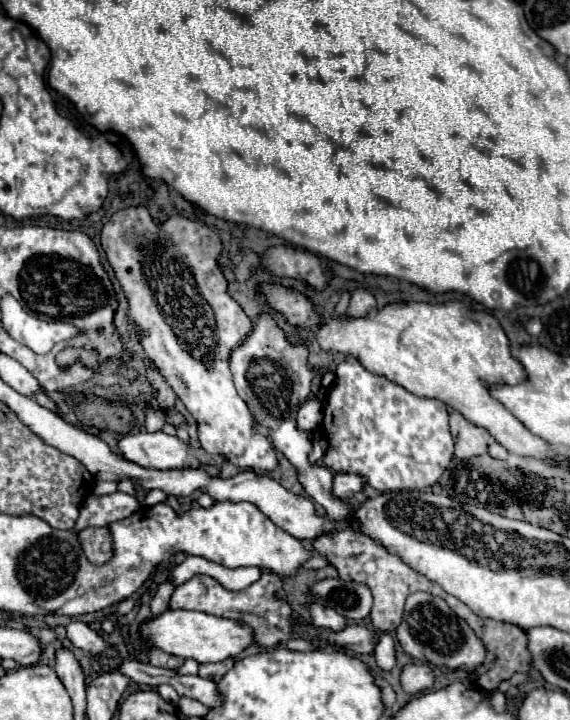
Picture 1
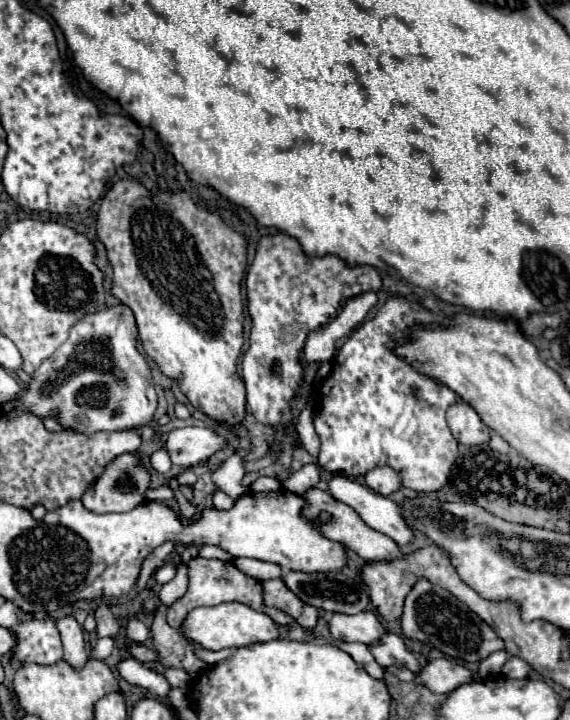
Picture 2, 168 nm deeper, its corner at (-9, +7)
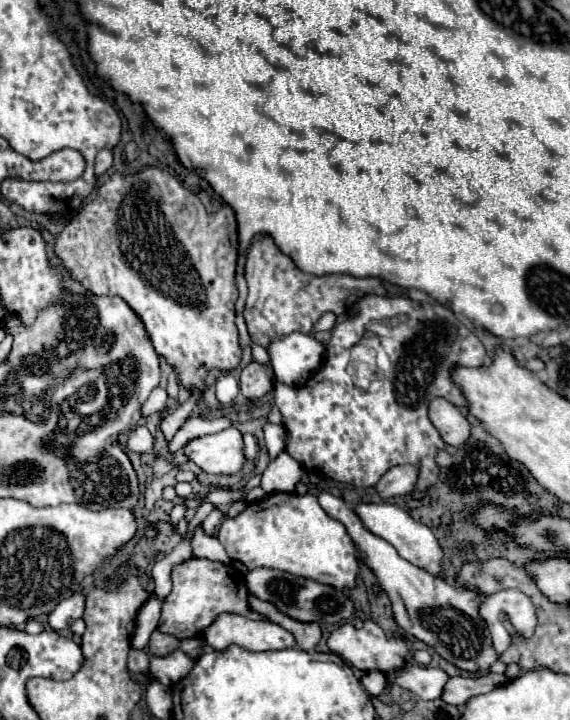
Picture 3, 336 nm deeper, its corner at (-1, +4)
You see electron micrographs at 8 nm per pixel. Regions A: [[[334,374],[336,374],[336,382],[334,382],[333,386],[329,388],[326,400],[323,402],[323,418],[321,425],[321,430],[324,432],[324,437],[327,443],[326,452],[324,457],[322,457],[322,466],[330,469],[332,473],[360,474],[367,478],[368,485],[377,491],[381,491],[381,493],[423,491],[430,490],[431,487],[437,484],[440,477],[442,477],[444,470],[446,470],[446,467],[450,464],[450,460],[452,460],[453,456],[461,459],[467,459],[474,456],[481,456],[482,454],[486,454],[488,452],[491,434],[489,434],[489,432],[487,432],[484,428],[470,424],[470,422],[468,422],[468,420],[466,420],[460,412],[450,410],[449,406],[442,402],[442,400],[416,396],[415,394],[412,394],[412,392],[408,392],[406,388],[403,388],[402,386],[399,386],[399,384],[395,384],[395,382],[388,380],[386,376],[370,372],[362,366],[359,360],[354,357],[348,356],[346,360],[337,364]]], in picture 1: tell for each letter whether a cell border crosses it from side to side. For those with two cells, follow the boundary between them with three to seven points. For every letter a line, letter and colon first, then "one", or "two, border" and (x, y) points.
A: two, border (450, 410), (448, 413), (448, 426), (449, 434), (453, 439), (454, 455)

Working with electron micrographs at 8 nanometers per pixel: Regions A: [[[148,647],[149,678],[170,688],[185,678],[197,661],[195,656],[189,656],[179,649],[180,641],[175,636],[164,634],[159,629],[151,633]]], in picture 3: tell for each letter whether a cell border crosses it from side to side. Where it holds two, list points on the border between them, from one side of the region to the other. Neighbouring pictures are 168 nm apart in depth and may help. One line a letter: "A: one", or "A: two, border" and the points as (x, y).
A: two, border (178, 649), (175, 649), (166, 656), (150, 657)

